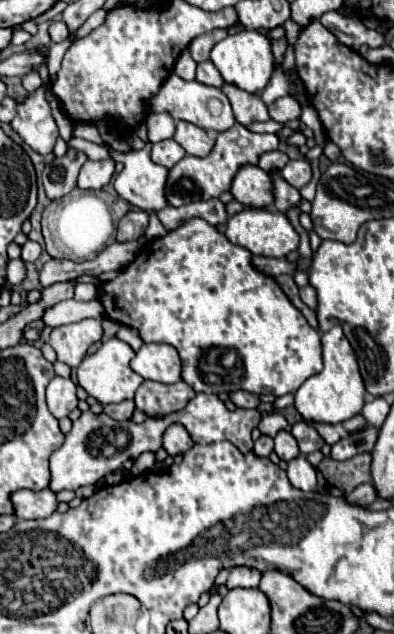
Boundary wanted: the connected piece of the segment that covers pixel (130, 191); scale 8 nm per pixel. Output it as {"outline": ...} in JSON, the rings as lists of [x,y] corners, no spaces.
{"outline":[[[147,142],[142,151],[130,151],[130,153],[121,153],[108,146],[112,159],[115,162],[124,164],[124,169],[116,175],[116,181],[114,181],[114,187],[116,187],[118,195],[120,195],[124,201],[132,203],[134,207],[144,209],[144,211],[151,213],[148,227],[144,232],[148,241],[164,237],[164,235],[168,233],[157,217],[158,211],[168,205],[168,201],[166,201],[166,173],[168,173],[168,169],[156,165],[156,163],[150,159],[152,145],[152,143]]]}

